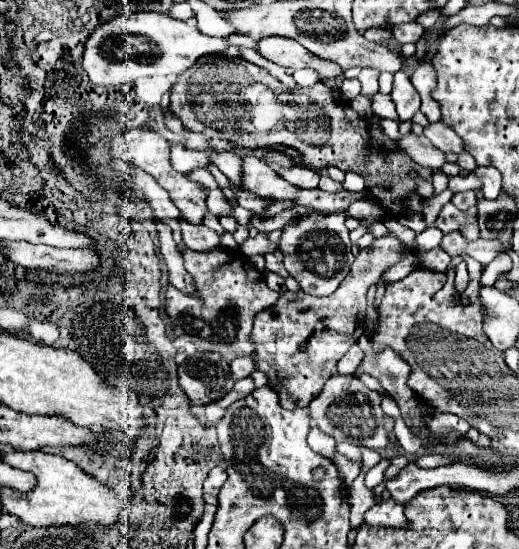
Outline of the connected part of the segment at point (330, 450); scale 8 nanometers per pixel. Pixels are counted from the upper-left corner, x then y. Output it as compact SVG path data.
M312 427L310 429L310 433L308 433L308 445L310 445L310 449L314 453L320 453L322 457L328 457L328 459L336 453L334 439L330 435L322 433L318 427Z

